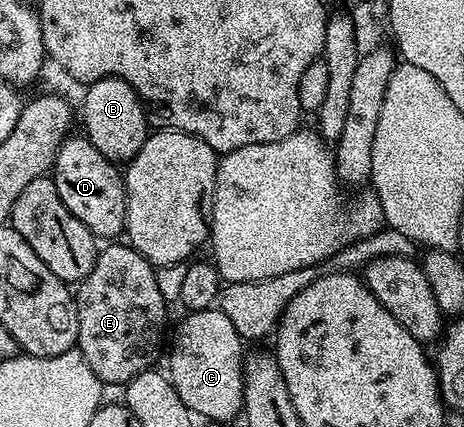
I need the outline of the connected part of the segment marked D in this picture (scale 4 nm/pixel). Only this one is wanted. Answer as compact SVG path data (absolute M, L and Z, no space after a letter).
M69 135L68 139L63 140L50 169L50 175L58 190L58 198L62 198L66 210L70 210L70 214L74 214L74 218L78 218L82 226L89 228L93 236L119 237L116 235L124 232L126 218L124 178L121 169L116 169L119 167L113 161L106 159L89 142L87 135L76 135Z

